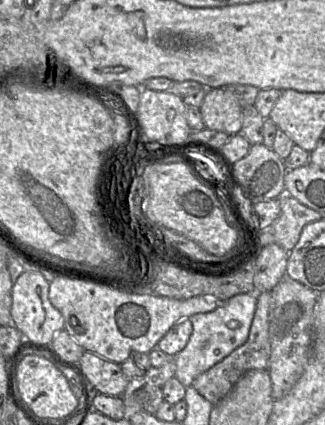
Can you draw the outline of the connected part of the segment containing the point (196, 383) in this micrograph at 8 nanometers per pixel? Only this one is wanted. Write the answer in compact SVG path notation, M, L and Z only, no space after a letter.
M271 291L258 294L256 309L246 342L233 350L228 356L207 371L199 374L192 382L192 387L213 405L223 400L233 389L243 374L252 369L268 370L271 346L269 341L269 314Z

